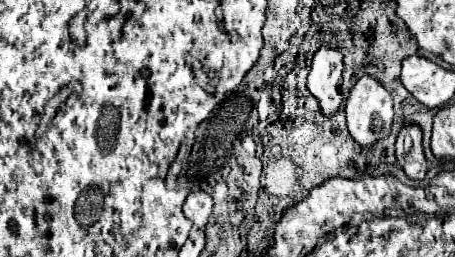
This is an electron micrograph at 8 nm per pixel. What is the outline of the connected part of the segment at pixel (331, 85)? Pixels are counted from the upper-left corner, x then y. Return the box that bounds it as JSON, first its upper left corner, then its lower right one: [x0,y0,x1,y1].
[308,43,344,115]

